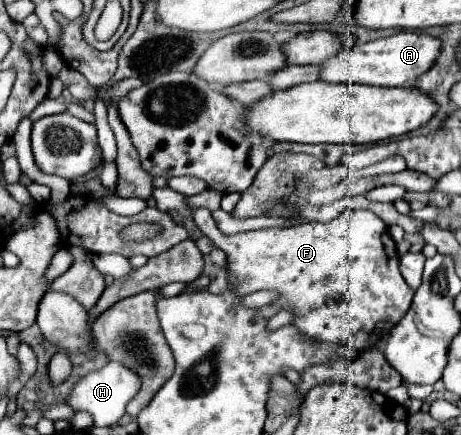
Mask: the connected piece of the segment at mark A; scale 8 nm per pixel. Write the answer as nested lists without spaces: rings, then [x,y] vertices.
[[[399,32],[395,36],[379,38],[373,42],[357,44],[349,50],[341,50],[337,56],[333,56],[321,66],[321,78],[327,82],[349,82],[369,86],[413,86],[421,74],[433,68],[437,56],[441,54],[441,46],[441,38],[429,36],[425,32]]]

